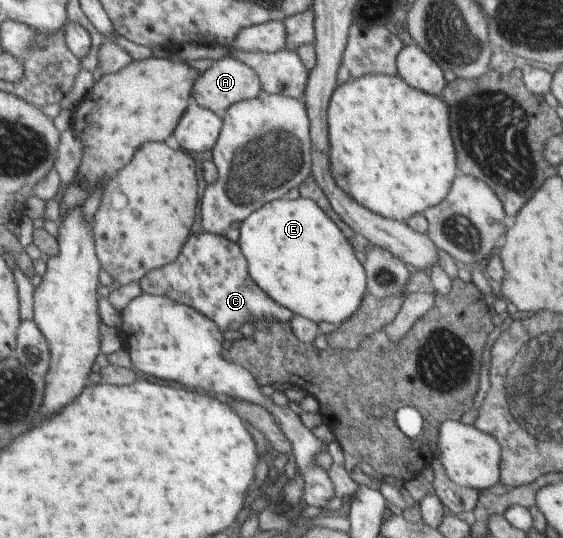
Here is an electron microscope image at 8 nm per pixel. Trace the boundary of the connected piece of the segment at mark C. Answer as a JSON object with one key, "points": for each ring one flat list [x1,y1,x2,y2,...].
{"points":[[203,231,199,235,190,235,174,262,151,270,139,285,146,294,168,297,170,300,197,310,205,317,211,318,222,332,238,330,242,324,252,323,253,318,263,322,290,322,294,314,268,298,268,295,249,277,245,264,244,255,237,243,230,242,225,235,216,236]]}

